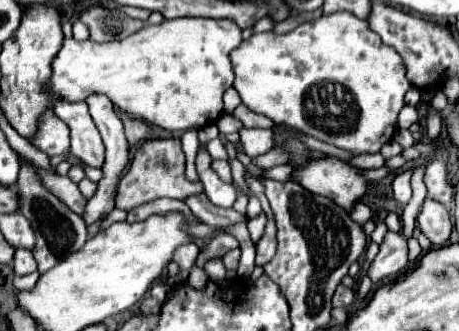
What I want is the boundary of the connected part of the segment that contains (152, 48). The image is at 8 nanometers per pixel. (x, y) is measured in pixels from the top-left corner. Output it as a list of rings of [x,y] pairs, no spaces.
[[[184,17],[162,21],[160,25],[142,27],[138,33],[126,37],[124,41],[112,43],[94,43],[94,41],[76,41],[64,39],[62,49],[58,51],[52,63],[50,95],[62,97],[68,101],[86,99],[92,93],[104,93],[108,99],[124,113],[132,117],[142,117],[144,121],[158,125],[168,131],[188,131],[202,129],[210,123],[216,123],[220,117],[222,95],[232,85],[234,73],[228,59],[228,53],[242,43],[242,29],[230,19],[202,19],[202,17]]]

